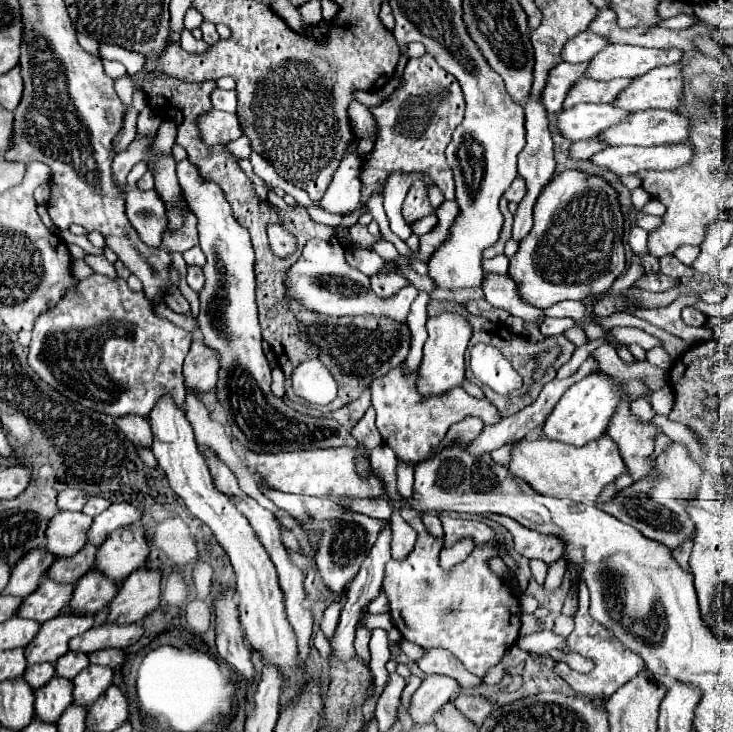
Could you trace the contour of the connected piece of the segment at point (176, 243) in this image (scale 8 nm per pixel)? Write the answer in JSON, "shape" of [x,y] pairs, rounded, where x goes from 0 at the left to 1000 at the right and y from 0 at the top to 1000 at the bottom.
{"shape":[[[254,287],[254,303],[251,309],[243,314],[243,317],[232,317],[226,314],[224,325],[221,325],[221,336],[235,344],[235,342],[243,342],[243,344],[254,344],[259,342],[262,336],[270,333],[270,314],[267,314],[267,306],[265,306],[265,292],[259,287]]]}

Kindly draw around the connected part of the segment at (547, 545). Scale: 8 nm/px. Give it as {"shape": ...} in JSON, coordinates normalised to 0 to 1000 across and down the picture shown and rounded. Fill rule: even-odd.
{"shape":[[[660,702],[660,708],[668,708],[679,716],[685,716],[698,732],[701,732],[701,746],[704,754],[718,760],[718,762],[731,762],[753,773],[759,765],[767,760],[767,740],[759,732],[739,732],[737,727],[712,721],[707,713],[690,708],[690,705],[671,705]]]}

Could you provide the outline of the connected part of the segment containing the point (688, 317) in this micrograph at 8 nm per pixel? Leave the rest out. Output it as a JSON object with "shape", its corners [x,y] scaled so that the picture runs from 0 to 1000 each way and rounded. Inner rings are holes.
{"shape":[[[933,421],[930,423],[930,437],[936,445],[960,445],[963,432],[947,421]]]}

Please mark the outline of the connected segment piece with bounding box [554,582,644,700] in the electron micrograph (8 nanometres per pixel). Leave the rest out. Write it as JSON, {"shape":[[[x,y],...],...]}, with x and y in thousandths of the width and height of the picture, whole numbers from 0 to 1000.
{"shape":[[[791,795],[789,798],[789,836],[783,844],[786,858],[772,872],[772,885],[767,891],[786,891],[791,896],[799,896],[810,904],[810,913],[802,921],[789,921],[789,918],[778,915],[778,910],[772,904],[764,902],[756,907],[756,921],[761,921],[767,929],[772,929],[772,934],[791,951],[829,956],[849,934],[854,934],[854,929],[865,926],[879,913],[879,907],[870,893],[859,891],[849,877],[838,874],[838,869],[832,869],[832,863],[827,863],[827,858],[821,858],[821,852],[816,852],[810,844],[805,844],[802,825],[805,825],[802,822],[802,803],[797,801],[797,795]]]}

